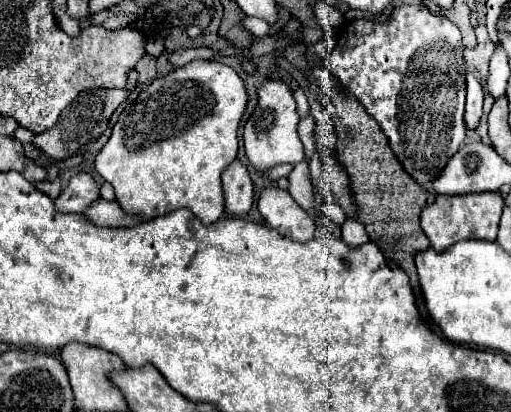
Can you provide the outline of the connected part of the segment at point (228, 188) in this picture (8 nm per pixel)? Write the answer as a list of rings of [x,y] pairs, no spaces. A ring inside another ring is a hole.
[[[235,160],[223,174],[223,198],[227,214],[247,214],[253,204],[253,184],[247,168]]]

